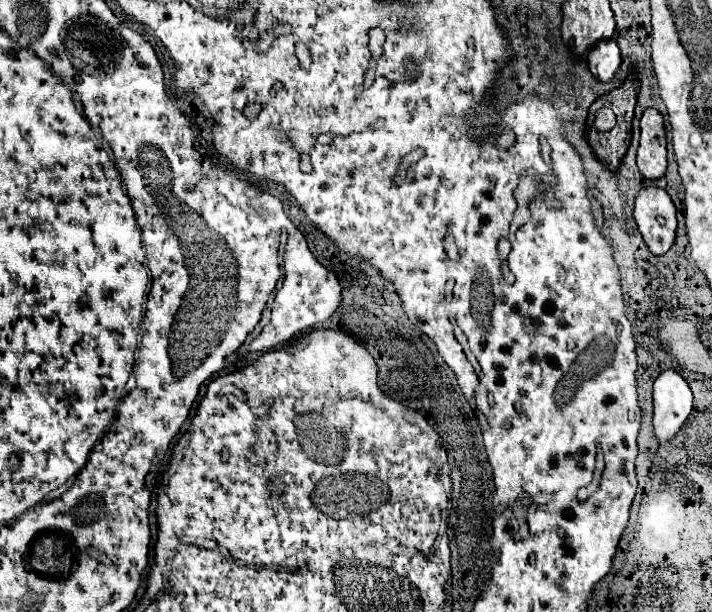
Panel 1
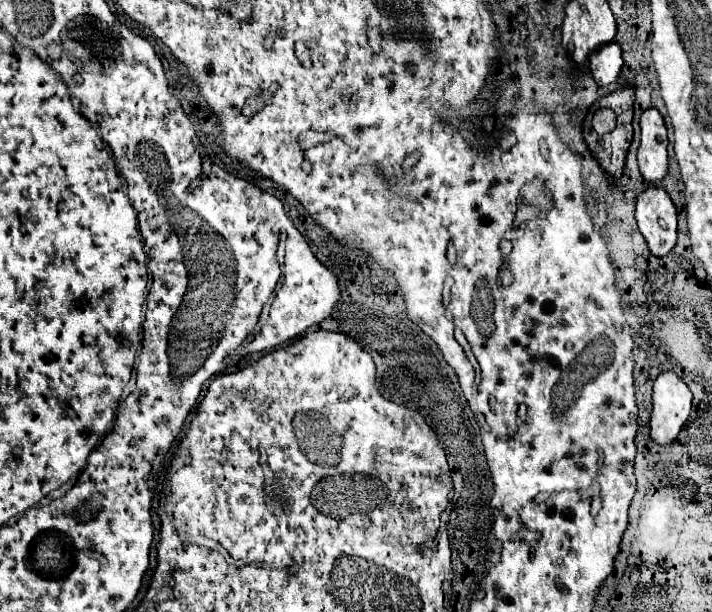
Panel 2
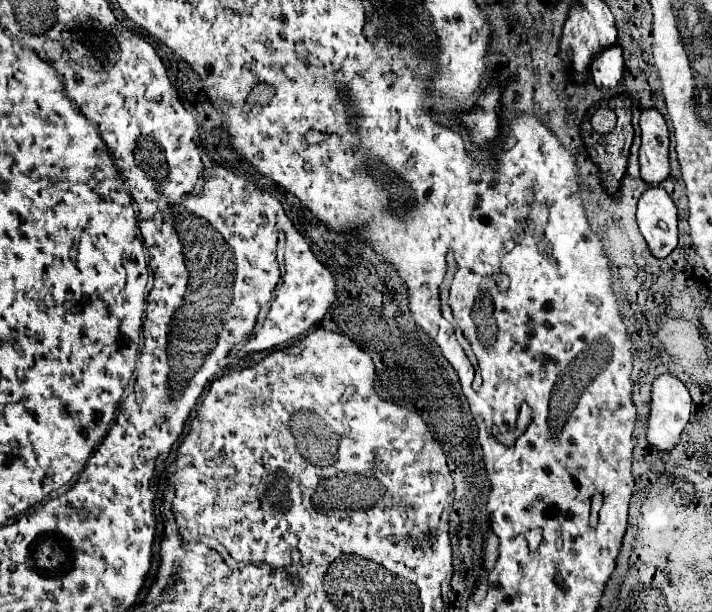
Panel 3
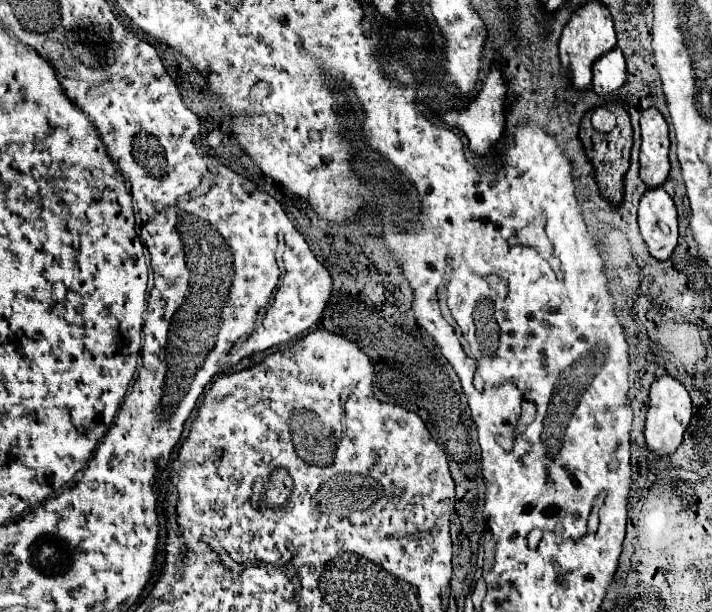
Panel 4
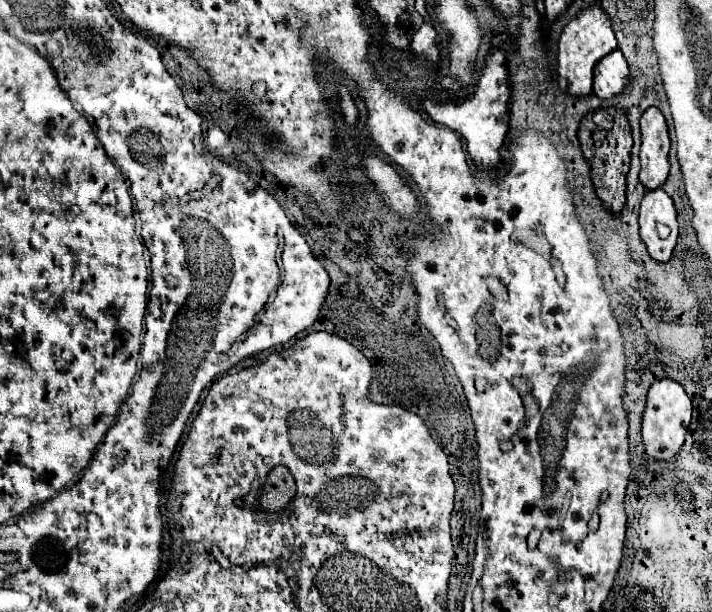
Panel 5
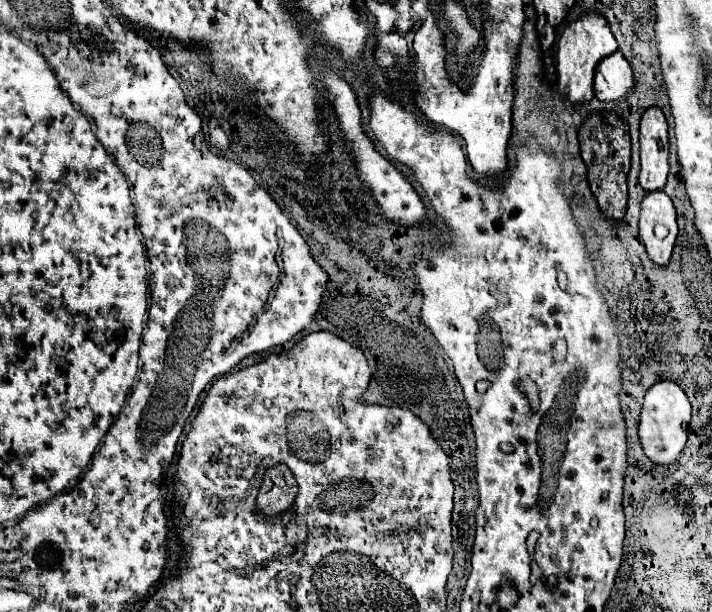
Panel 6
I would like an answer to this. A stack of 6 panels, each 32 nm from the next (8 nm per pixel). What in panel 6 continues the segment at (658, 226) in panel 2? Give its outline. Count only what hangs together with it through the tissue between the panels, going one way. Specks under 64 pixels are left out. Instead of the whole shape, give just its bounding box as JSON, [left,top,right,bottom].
[640,190,678,266]

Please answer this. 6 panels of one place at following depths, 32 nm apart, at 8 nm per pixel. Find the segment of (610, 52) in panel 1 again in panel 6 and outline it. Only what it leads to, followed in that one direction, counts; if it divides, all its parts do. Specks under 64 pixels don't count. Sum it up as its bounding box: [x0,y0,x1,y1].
[594,50,634,102]

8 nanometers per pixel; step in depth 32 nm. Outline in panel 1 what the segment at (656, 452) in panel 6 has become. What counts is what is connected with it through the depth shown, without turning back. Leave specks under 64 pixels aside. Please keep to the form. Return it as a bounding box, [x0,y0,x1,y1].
[654,370,692,440]

